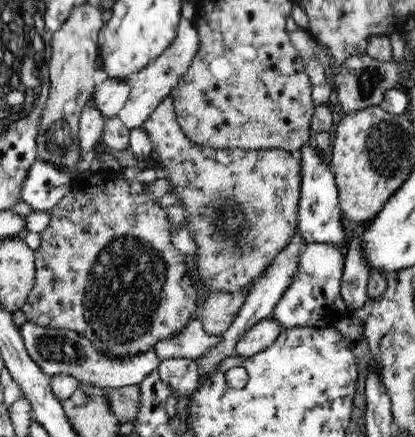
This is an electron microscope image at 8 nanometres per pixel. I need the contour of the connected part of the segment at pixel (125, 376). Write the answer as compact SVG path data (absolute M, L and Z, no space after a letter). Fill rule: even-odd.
M28 320L18 329L22 333L28 354L47 375L66 374L79 382L98 388L115 389L139 384L146 380L153 370L157 370L161 361L154 349L133 357L110 358L98 351L90 340L74 331L40 326Z

